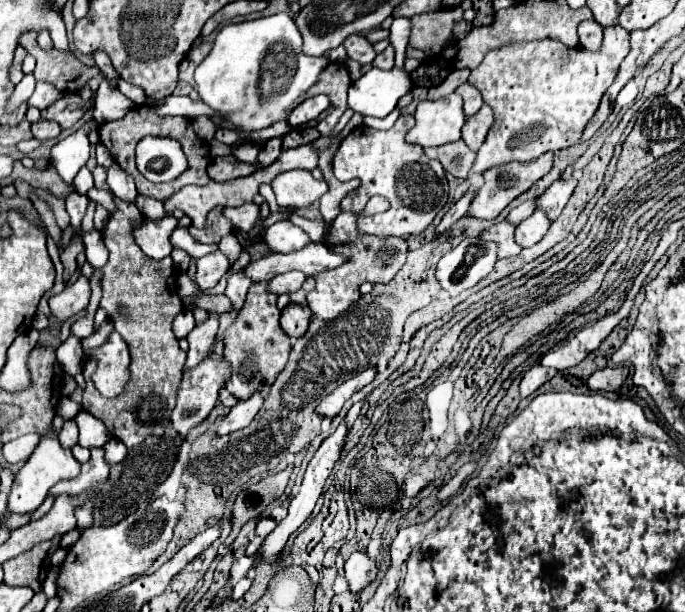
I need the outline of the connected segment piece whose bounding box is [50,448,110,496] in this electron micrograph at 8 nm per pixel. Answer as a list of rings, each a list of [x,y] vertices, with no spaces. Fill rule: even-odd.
[[[90,448],[90,460],[82,464],[82,470],[76,478],[62,480],[54,486],[50,494],[84,494],[92,486],[102,486],[108,478],[108,464],[104,458],[104,448]]]

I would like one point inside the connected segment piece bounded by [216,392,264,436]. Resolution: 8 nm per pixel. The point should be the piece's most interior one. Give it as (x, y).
(241, 415)

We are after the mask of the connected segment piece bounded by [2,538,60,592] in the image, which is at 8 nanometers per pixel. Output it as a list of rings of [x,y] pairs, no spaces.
[[[54,538],[50,542],[42,542],[28,550],[26,554],[20,554],[18,558],[12,558],[2,564],[4,568],[4,584],[8,586],[28,586],[32,590],[40,590],[42,582],[46,578],[46,572],[50,570],[50,556],[60,548],[60,538]]]

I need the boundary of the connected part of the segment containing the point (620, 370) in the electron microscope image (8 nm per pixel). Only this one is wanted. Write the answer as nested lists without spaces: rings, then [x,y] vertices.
[[[614,366],[614,368],[602,368],[596,370],[588,378],[588,388],[592,392],[618,392],[628,376],[626,366]]]

